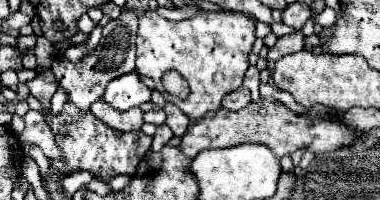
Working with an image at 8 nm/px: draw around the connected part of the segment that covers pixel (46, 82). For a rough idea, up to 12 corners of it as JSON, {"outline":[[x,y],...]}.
{"outline":[[50,70],[28,80],[34,94],[46,108],[58,88]]}

